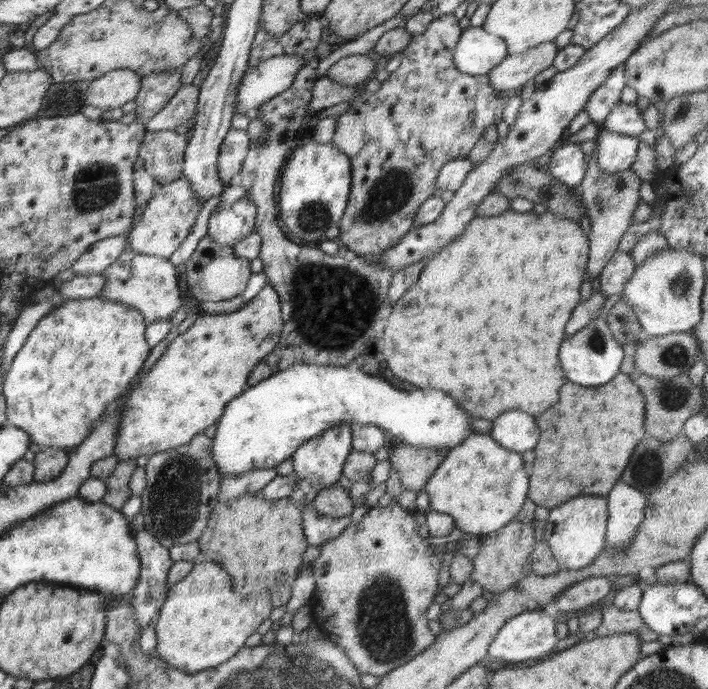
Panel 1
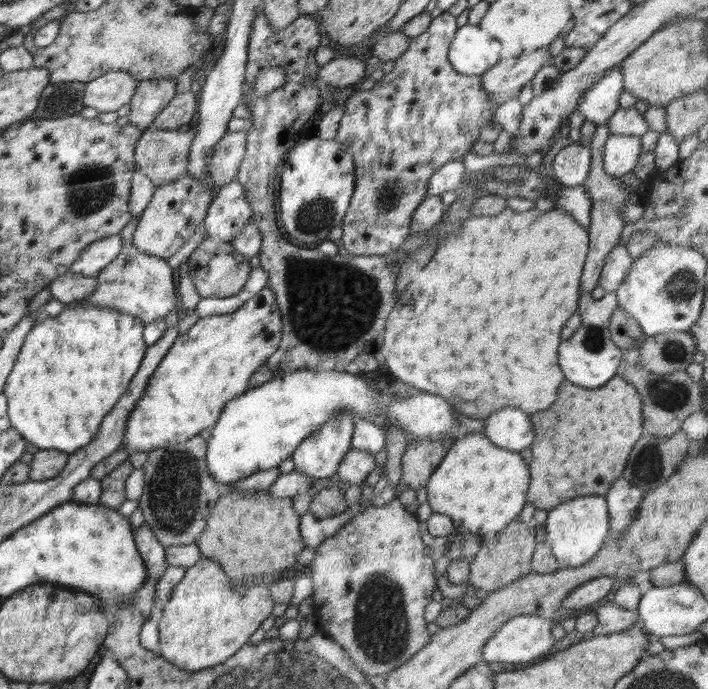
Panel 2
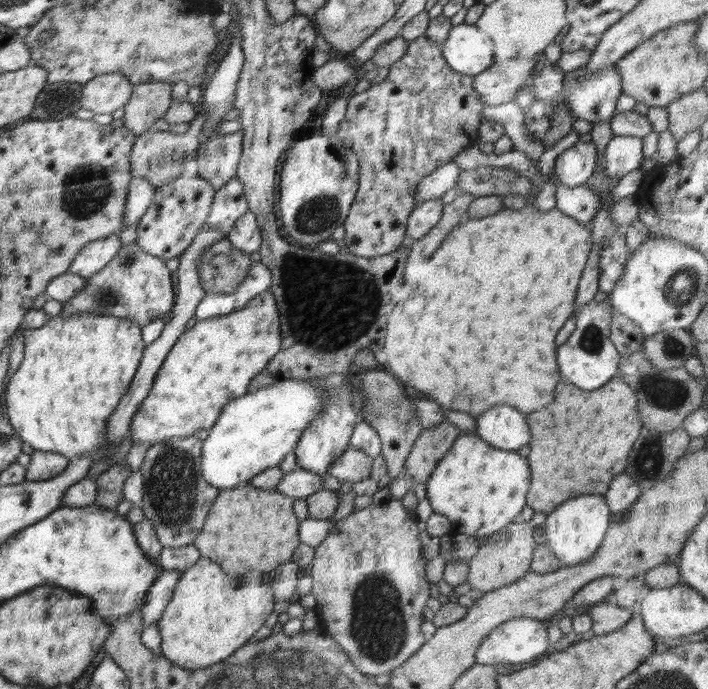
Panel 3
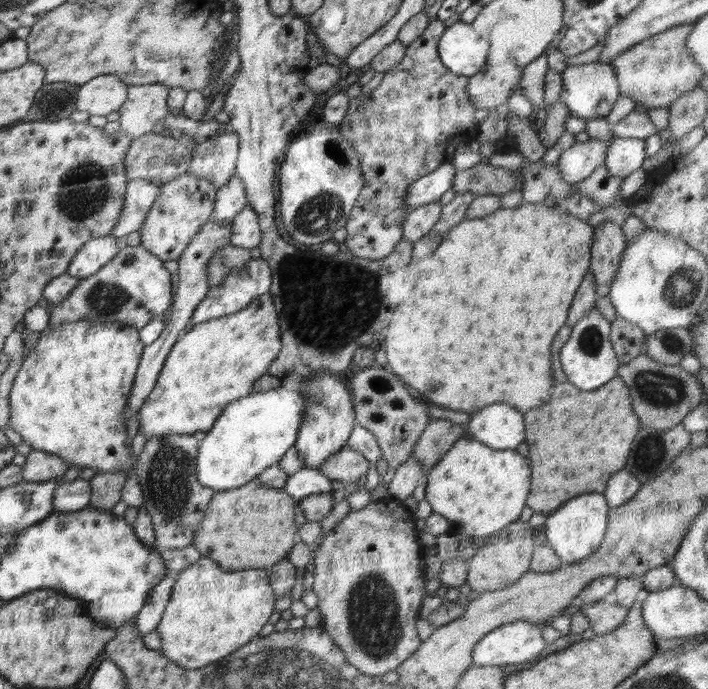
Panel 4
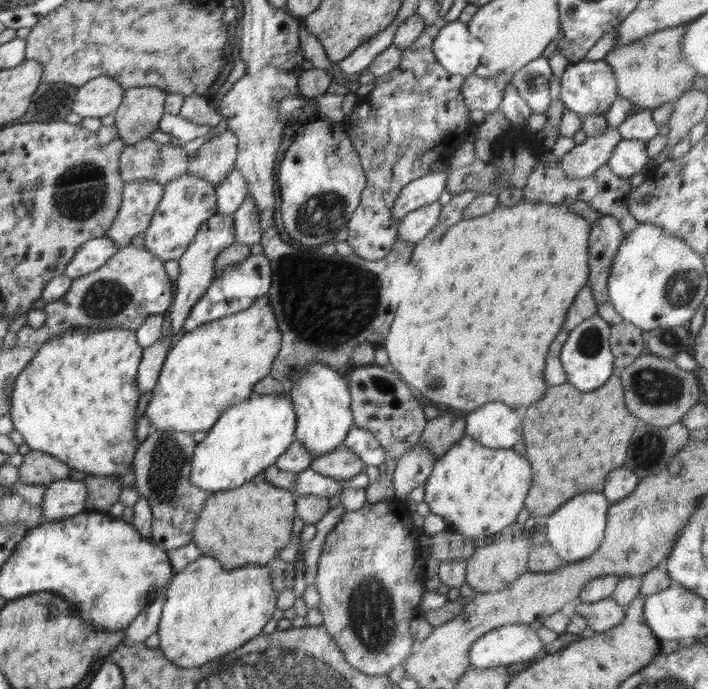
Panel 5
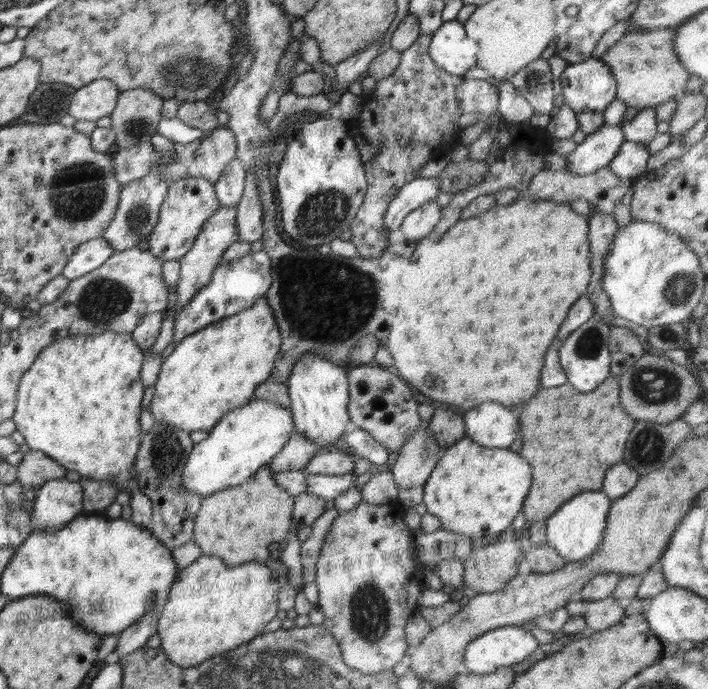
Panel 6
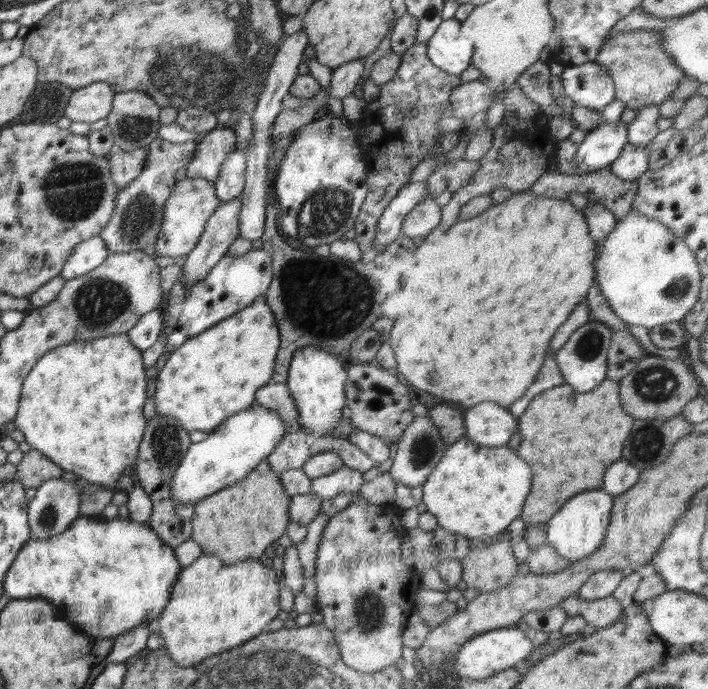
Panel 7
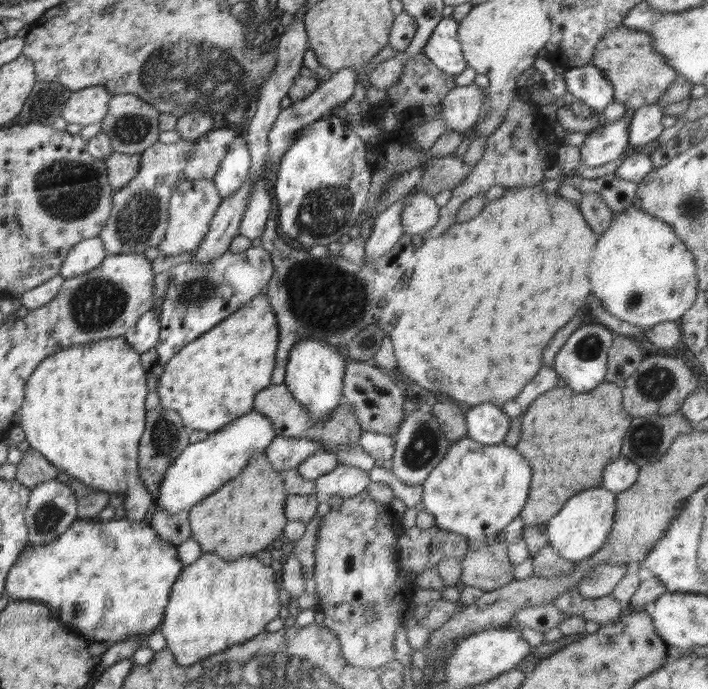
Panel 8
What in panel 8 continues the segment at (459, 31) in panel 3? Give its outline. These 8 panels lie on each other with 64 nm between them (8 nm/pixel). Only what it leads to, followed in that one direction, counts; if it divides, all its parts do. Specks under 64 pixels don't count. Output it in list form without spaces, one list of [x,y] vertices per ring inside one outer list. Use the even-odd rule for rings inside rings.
[[[451,16],[442,17],[423,48],[423,53],[440,70],[452,75],[460,74],[468,67],[461,42],[457,38],[458,27],[459,22]]]

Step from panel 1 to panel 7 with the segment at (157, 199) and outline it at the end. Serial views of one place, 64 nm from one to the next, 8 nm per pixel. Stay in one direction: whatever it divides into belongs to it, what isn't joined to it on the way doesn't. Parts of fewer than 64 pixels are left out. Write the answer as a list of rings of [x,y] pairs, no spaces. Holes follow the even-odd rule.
[[[205,178],[184,179],[174,185],[168,201],[164,206],[164,215],[162,215],[162,227],[154,243],[155,256],[184,256],[191,250],[194,250],[196,243],[199,242],[204,226],[208,219],[214,215],[221,202],[215,193],[215,186],[212,181]]]

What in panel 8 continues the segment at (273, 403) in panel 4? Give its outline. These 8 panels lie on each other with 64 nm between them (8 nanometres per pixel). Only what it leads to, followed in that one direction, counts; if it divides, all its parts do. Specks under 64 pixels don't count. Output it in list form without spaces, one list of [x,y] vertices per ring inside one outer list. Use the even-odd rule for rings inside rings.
[[[255,409],[239,416],[203,441],[190,443],[179,457],[174,459],[166,471],[154,503],[165,512],[176,514],[180,511],[189,511],[224,483],[236,478],[242,470],[246,470],[245,464],[252,457],[264,453],[268,444],[276,437],[269,418]]]

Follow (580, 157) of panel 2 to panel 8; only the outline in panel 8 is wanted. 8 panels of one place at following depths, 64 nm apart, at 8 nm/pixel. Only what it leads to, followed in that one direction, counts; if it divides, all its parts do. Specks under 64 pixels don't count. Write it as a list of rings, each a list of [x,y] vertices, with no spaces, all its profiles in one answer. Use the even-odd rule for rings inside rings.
[[[622,117],[586,135],[581,145],[582,162],[596,168],[616,160],[629,144],[630,121]]]

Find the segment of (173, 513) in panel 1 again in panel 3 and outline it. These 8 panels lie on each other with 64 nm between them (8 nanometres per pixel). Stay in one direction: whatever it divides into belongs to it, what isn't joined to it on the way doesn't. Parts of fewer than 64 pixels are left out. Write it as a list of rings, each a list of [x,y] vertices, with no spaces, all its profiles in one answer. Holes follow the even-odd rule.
[[[194,435],[154,443],[146,450],[139,468],[144,478],[142,510],[153,524],[163,547],[182,548],[198,536],[214,499],[221,490],[201,478],[200,461],[203,440]]]

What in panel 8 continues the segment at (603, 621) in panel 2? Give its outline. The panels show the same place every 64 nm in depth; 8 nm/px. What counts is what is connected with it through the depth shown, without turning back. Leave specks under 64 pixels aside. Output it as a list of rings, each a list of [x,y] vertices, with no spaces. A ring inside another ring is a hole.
[[[577,587],[565,590],[552,603],[563,612],[566,618],[579,616],[600,625],[614,622],[624,611],[611,594],[603,597],[583,597]]]

